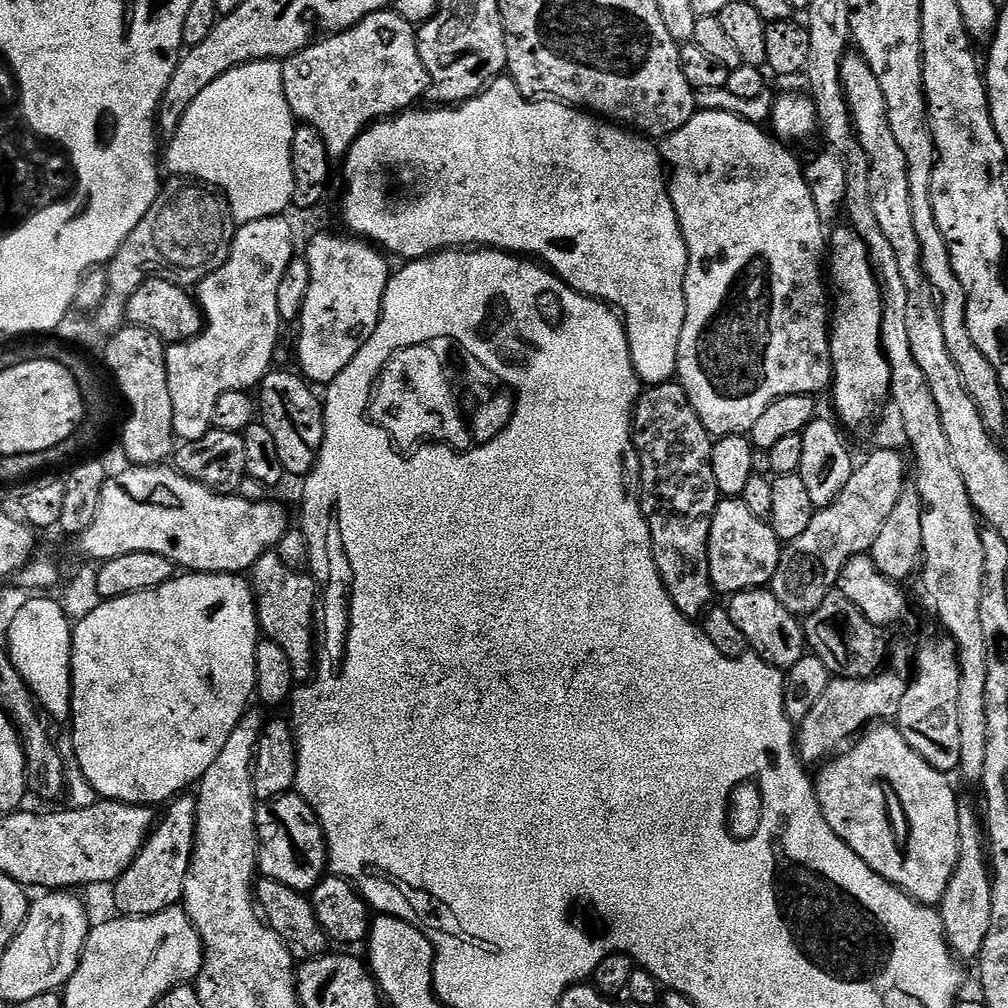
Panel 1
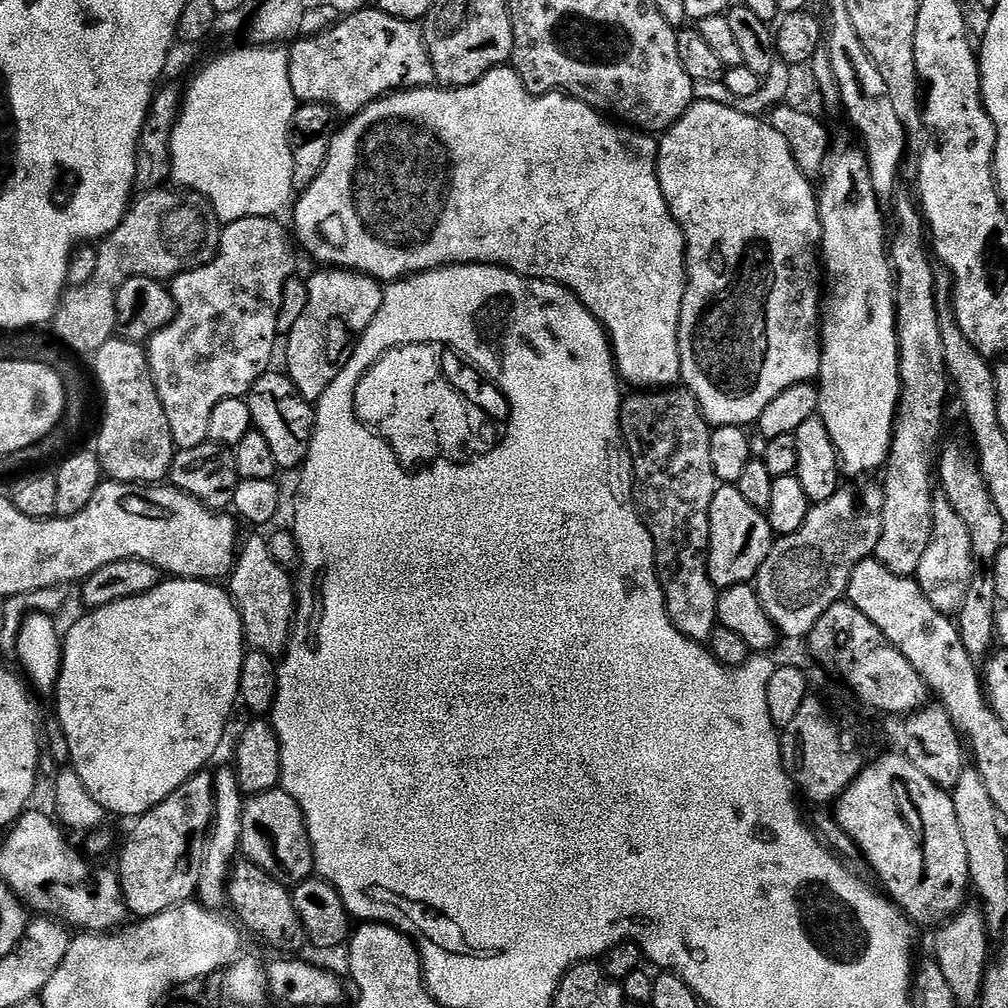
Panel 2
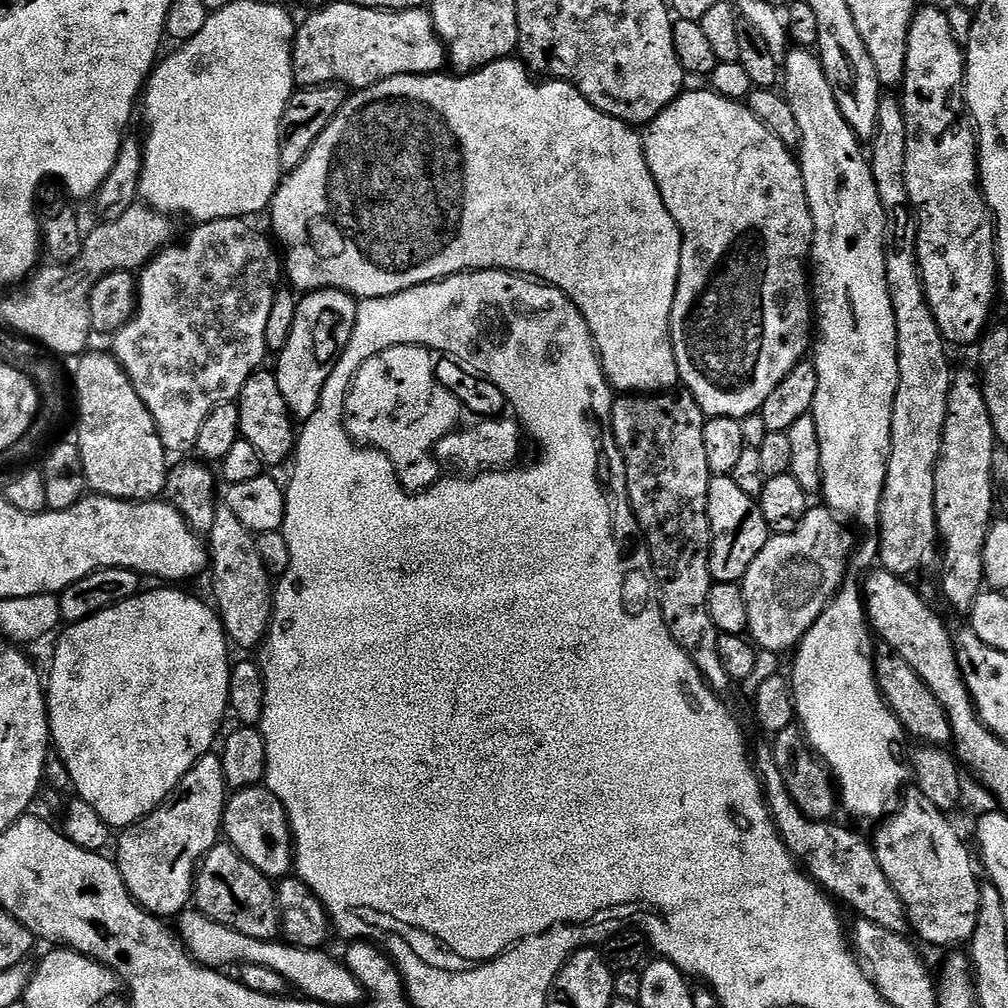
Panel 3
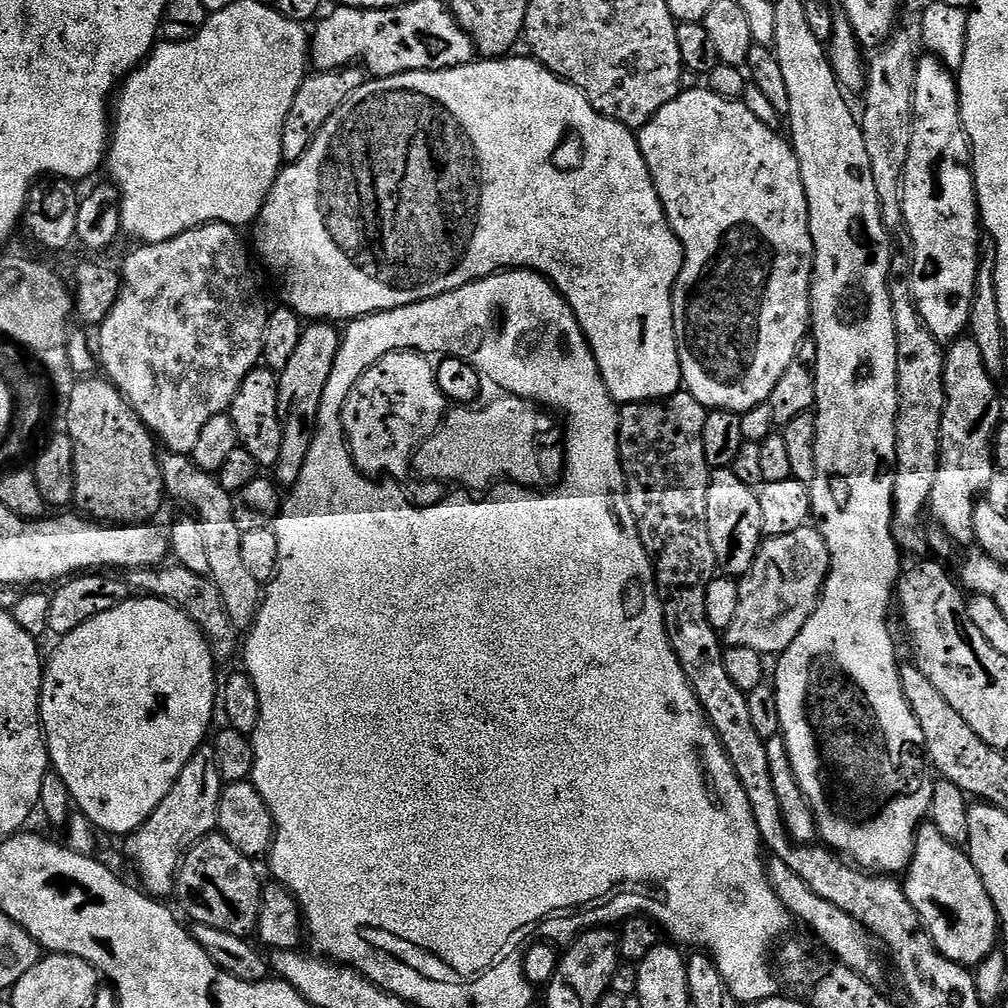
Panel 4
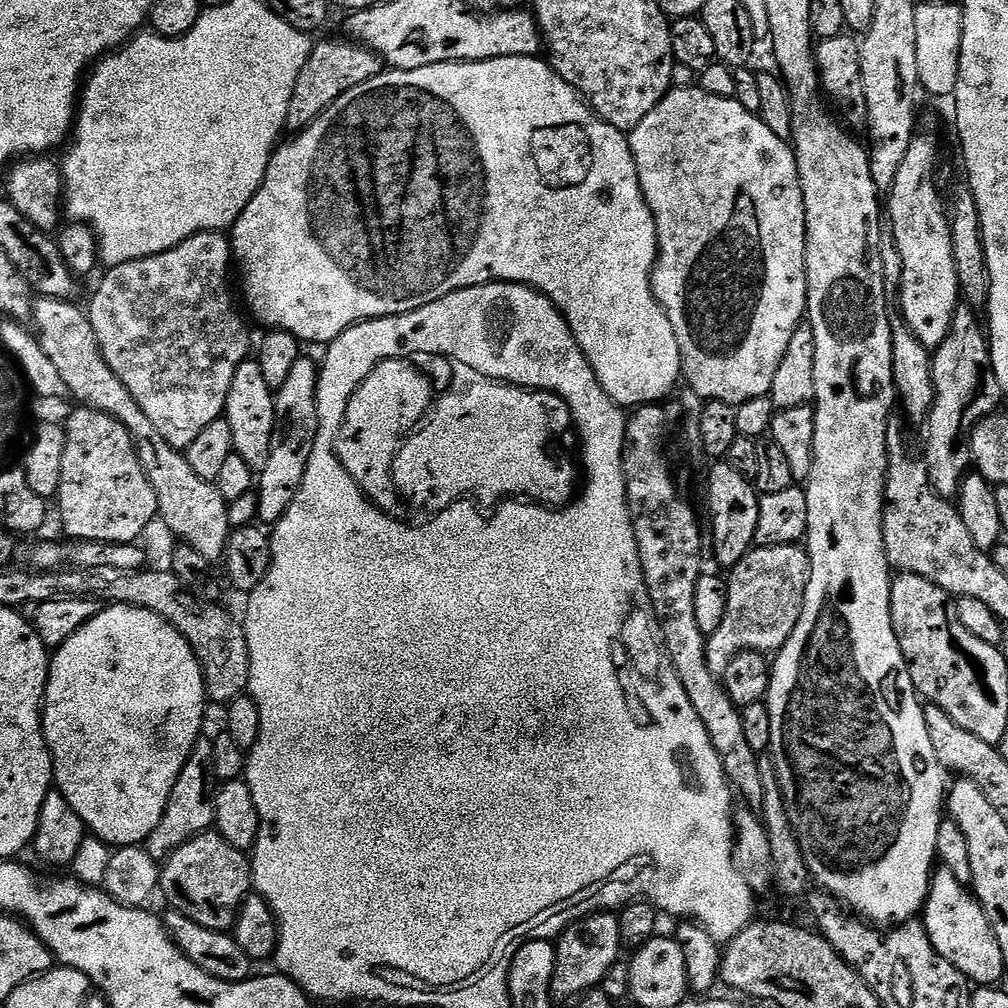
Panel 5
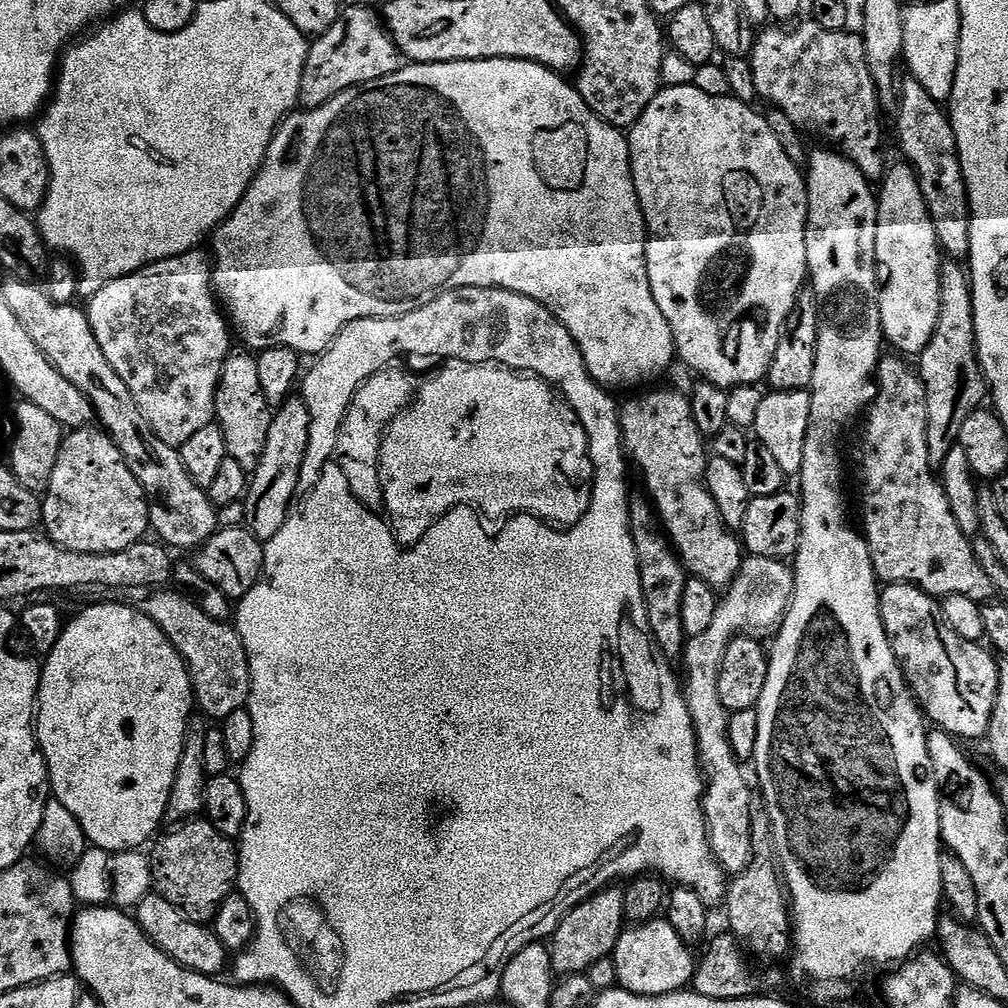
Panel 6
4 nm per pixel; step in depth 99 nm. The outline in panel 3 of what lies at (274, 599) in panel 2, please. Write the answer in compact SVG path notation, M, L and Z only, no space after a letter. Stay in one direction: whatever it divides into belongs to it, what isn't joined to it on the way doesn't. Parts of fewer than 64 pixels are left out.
M226 506L216 509L214 518L214 530L210 533L210 577L212 576L212 592L216 595L215 607L220 614L220 621L224 623L224 631L228 633L229 641L240 648L259 649L263 645L268 626L272 622L272 610L274 607L274 580L268 575L262 562L262 554L258 554L256 545L257 537L252 531L238 522L234 511Z

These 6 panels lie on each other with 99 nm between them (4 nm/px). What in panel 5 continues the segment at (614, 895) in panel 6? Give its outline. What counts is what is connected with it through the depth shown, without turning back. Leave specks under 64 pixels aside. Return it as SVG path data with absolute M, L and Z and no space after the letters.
M592 912L576 920L555 941L556 961L552 975L552 999L572 1002L584 992L599 988L606 970L621 959L622 945L618 930L619 915L613 912Z

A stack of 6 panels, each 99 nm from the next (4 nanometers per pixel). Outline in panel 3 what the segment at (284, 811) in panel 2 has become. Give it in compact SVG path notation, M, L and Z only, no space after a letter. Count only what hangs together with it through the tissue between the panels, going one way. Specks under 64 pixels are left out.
M267 786L241 788L229 795L224 805L222 832L227 843L236 849L236 853L246 858L250 866L254 866L269 880L279 882L293 871L292 827L282 802L278 802L278 798Z

